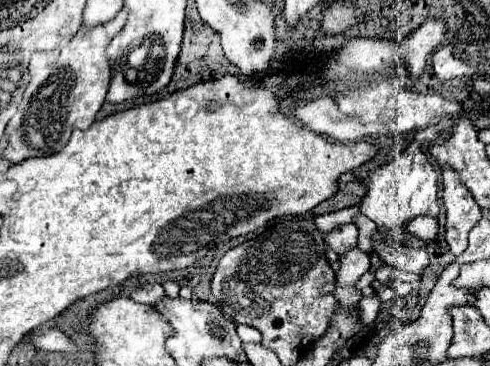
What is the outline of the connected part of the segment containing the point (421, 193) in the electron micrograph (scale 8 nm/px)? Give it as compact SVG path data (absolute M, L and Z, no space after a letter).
M443 117L439 123L433 127L421 129L415 133L413 141L403 149L401 155L397 155L393 161L377 167L375 171L369 173L369 189L367 195L361 201L361 211L377 223L381 231L395 231L395 233L405 233L405 225L411 217L415 215L439 215L439 205L437 205L437 173L433 165L429 163L425 155L425 141L437 139L443 131L451 129L455 125L453 117Z

